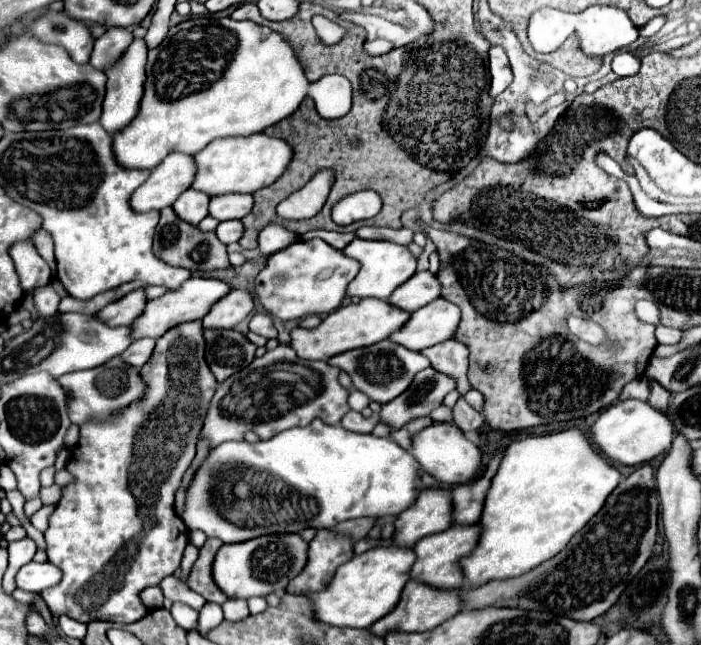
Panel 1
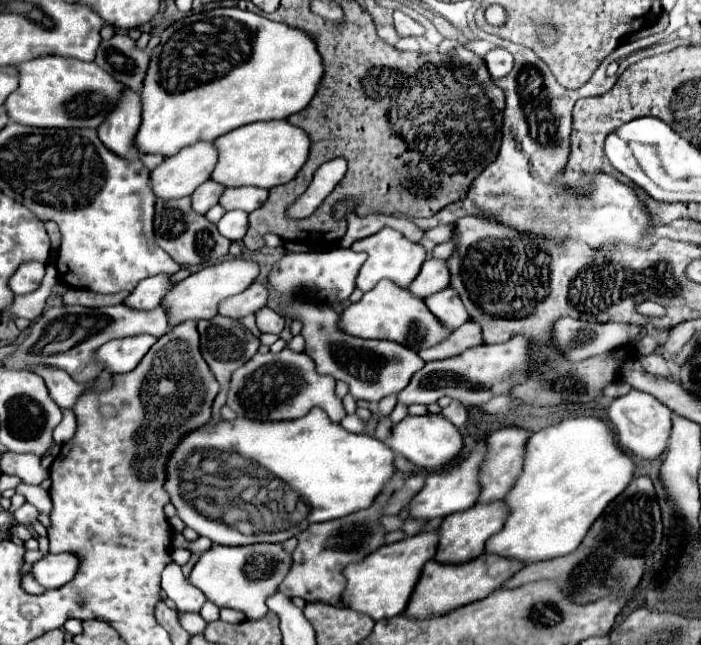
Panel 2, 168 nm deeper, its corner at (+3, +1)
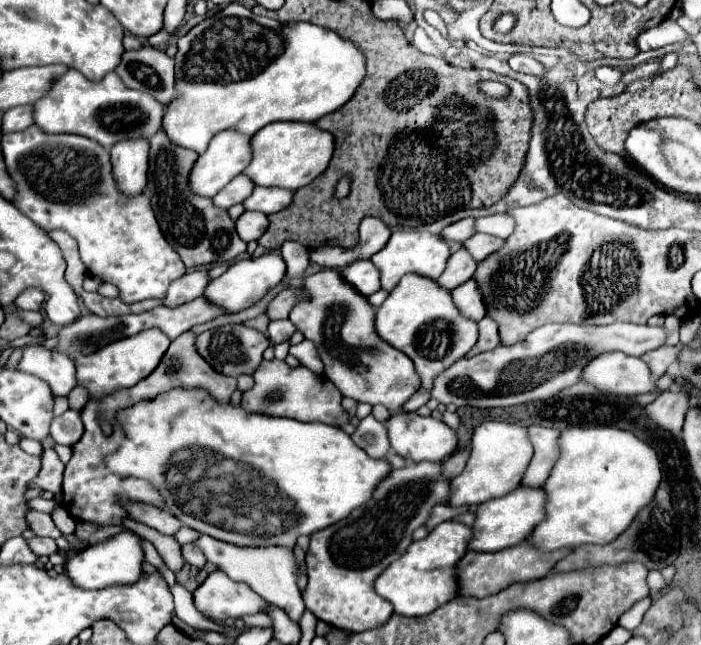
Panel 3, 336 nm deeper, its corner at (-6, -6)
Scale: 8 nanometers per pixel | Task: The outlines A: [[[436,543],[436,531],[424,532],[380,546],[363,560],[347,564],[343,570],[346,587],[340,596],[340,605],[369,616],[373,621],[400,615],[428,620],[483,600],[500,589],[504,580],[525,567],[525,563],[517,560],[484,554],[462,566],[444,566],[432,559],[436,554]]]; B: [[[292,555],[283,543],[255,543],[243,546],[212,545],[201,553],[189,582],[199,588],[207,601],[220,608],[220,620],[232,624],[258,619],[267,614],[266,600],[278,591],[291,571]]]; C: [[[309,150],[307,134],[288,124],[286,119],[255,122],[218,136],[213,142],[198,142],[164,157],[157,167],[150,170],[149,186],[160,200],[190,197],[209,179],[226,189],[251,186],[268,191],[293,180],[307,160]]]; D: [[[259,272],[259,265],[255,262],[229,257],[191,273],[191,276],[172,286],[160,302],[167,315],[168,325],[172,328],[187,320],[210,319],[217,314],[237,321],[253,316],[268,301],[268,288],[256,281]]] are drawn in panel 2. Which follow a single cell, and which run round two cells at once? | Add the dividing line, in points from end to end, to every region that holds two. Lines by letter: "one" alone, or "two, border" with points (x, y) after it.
A: two, border (431, 559), (422, 566), (408, 601), (401, 612), (402, 614)
B: two, border (220, 609), (224, 606), (238, 609), (246, 618)
C: two, border (213, 142), (215, 163), (210, 172), (210, 178)
D: two, border (255, 281), (238, 293), (224, 299), (217, 306), (218, 313)

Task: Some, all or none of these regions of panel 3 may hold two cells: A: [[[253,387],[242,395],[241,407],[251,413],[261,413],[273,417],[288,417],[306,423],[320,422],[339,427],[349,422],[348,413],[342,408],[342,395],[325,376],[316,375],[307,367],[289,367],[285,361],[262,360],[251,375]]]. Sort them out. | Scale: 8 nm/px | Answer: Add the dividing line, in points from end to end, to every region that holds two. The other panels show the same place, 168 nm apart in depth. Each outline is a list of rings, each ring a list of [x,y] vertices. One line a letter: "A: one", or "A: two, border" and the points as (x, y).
A: one

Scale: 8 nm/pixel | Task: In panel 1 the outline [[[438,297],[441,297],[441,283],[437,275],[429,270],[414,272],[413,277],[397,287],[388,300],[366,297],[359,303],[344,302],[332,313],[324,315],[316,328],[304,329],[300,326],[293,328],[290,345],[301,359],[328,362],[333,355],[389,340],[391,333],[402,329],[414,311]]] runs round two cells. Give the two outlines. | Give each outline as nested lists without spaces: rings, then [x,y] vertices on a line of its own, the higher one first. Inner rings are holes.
[[[426,270],[414,272],[413,277],[397,287],[387,301],[412,314],[438,297],[441,297],[441,283],[436,274]]]
[[[366,297],[359,303],[348,301],[332,313],[324,315],[321,323],[314,329],[304,329],[300,326],[293,328],[290,345],[301,359],[328,362],[333,355],[389,340],[391,333],[402,329],[410,317],[411,314],[407,311],[395,308],[395,305],[388,303],[387,300],[376,299],[376,297]]]

